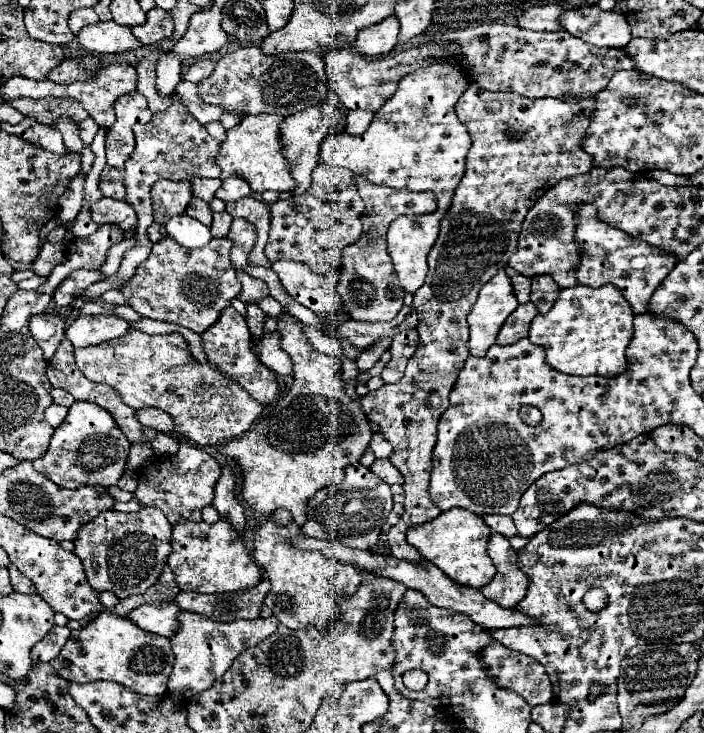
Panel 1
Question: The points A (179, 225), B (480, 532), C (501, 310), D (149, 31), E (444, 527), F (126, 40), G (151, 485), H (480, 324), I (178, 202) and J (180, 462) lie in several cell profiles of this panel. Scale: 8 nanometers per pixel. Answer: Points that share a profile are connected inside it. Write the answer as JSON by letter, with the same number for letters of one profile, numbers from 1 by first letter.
{"A":1,"B":2,"C":3,"D":4,"E":2,"F":5,"G":6,"H":3,"I":7,"J":6}

